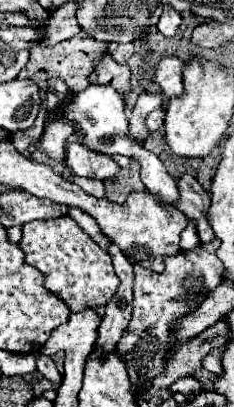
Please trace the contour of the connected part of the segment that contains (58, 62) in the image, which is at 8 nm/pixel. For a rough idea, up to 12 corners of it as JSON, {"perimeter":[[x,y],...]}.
{"perimeter":[[70,37],[54,47],[32,45],[20,79],[32,79],[46,99],[52,77],[72,91],[86,75],[108,43]]}

